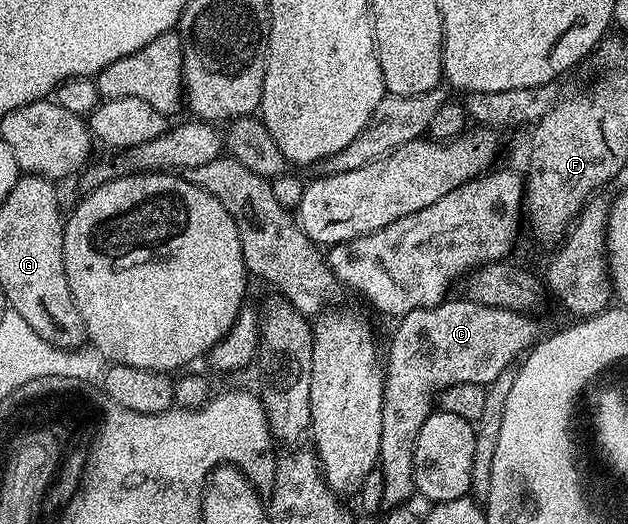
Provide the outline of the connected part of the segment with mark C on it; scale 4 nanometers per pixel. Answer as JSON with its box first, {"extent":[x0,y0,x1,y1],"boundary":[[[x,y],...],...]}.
{"extent":[378,300,542,508],"boundary":[[[445,300],[437,306],[422,306],[420,309],[403,315],[399,319],[400,322],[396,326],[396,331],[392,334],[392,343],[388,346],[388,362],[383,367],[384,376],[384,399],[382,400],[382,444],[380,445],[380,461],[378,468],[384,477],[382,484],[382,500],[384,506],[388,508],[400,508],[405,505],[404,502],[408,497],[413,497],[416,485],[414,484],[414,440],[418,436],[418,428],[422,428],[422,424],[428,419],[428,415],[433,413],[434,399],[439,395],[440,391],[445,390],[448,386],[457,386],[458,384],[474,384],[475,386],[484,386],[489,382],[493,382],[498,376],[502,376],[504,370],[509,369],[527,351],[536,345],[541,337],[542,331],[540,326],[535,322],[535,317],[519,314],[518,311],[499,310],[497,307],[480,306],[478,303],[461,300],[461,302],[452,302],[453,300]]]}

